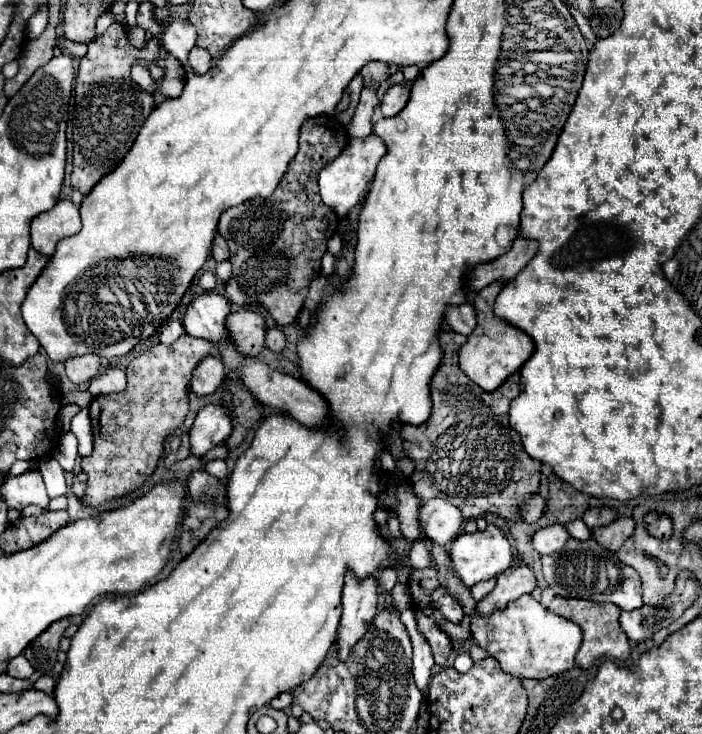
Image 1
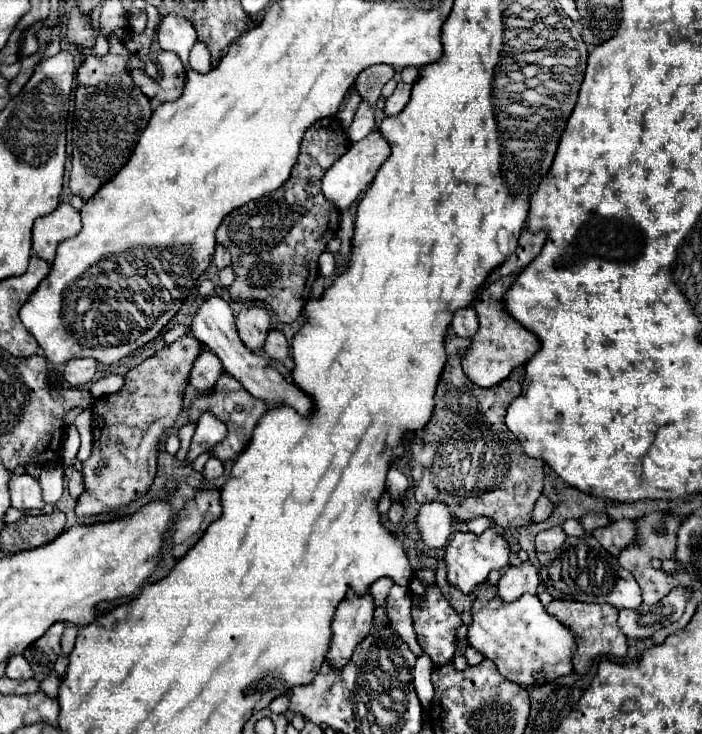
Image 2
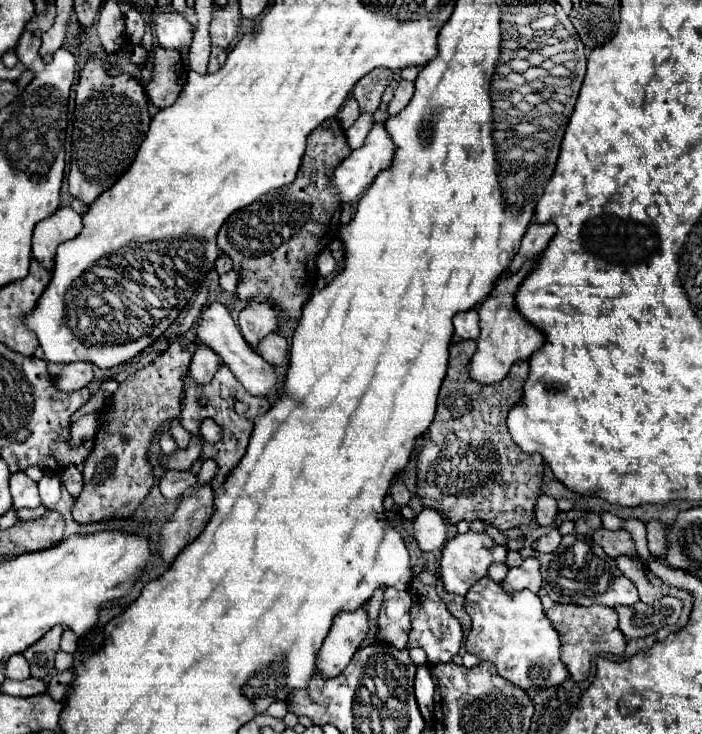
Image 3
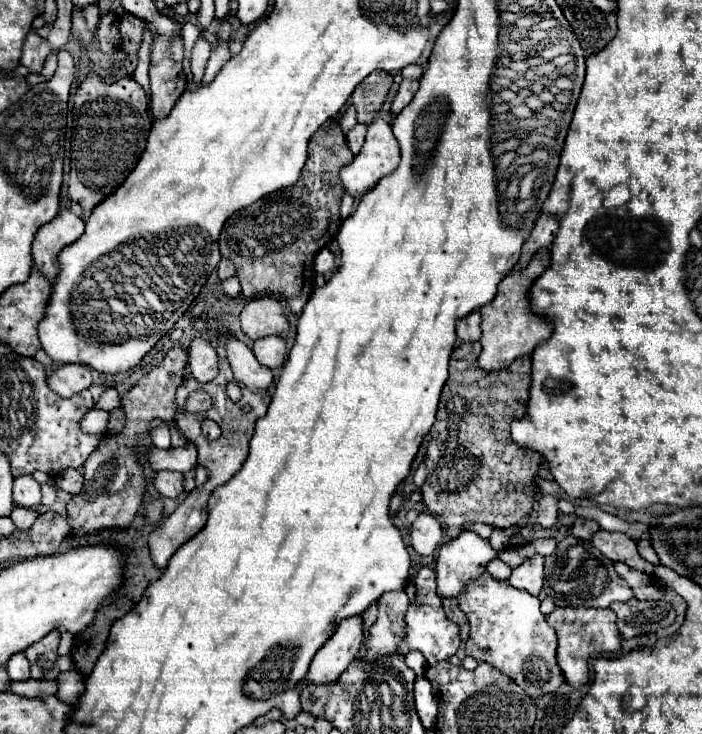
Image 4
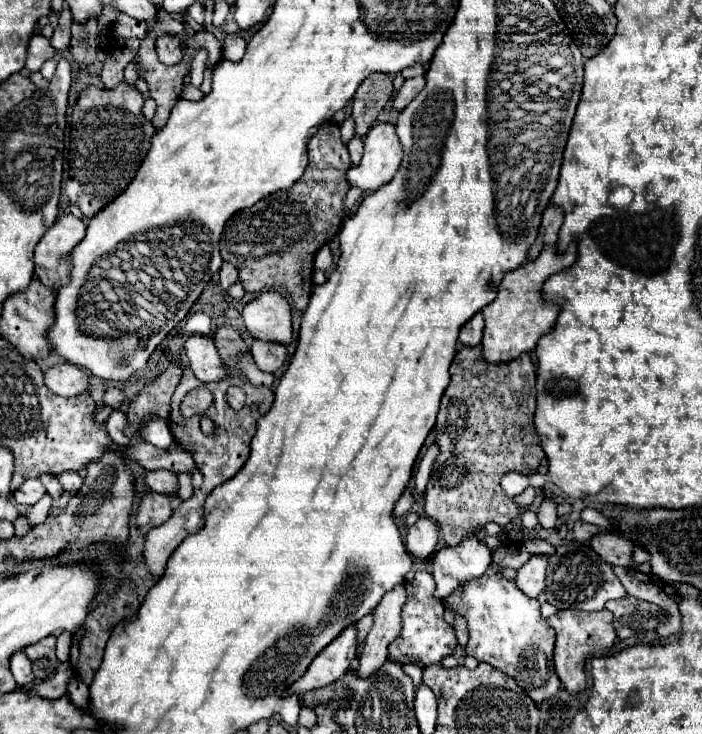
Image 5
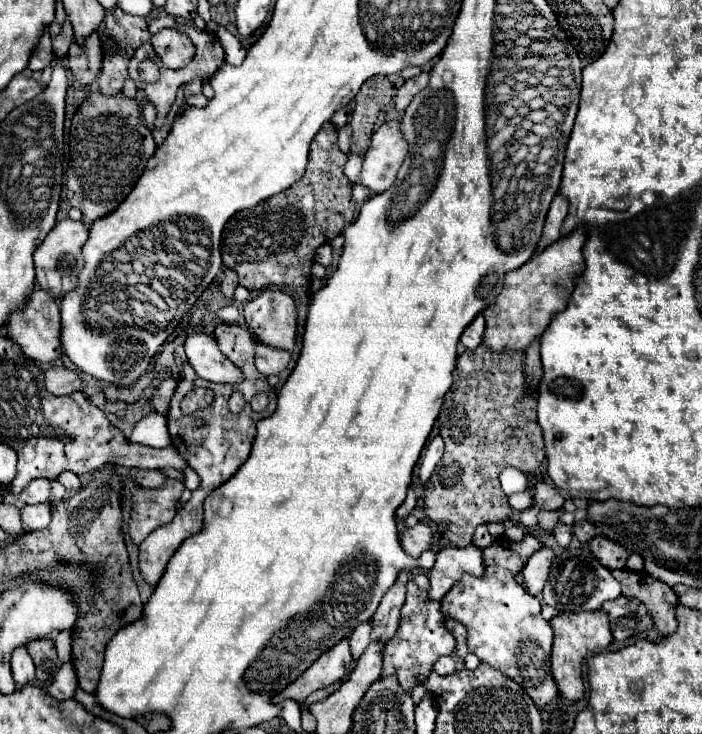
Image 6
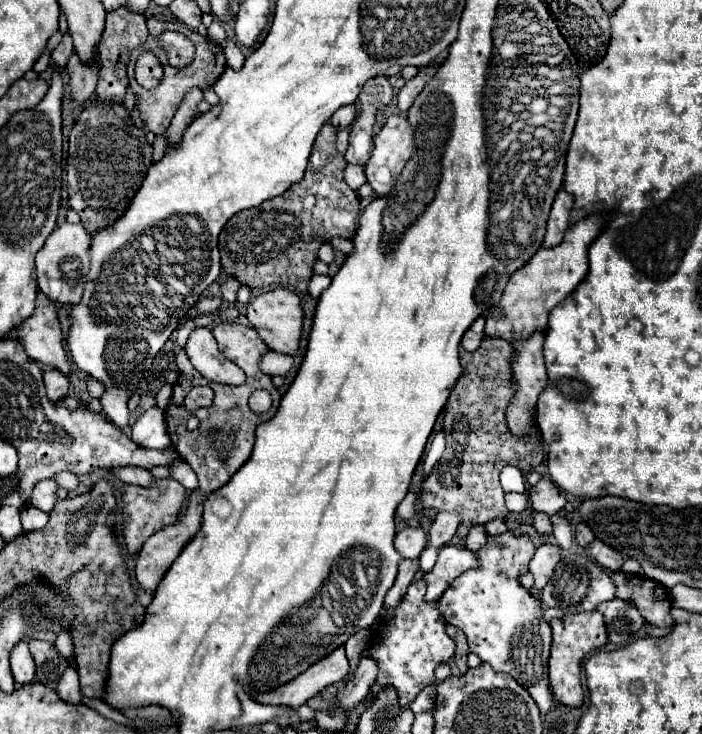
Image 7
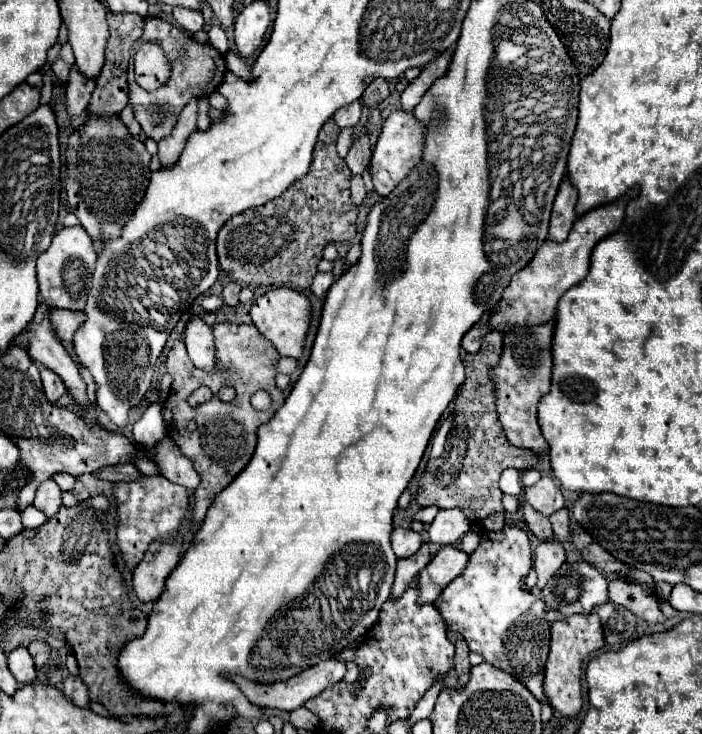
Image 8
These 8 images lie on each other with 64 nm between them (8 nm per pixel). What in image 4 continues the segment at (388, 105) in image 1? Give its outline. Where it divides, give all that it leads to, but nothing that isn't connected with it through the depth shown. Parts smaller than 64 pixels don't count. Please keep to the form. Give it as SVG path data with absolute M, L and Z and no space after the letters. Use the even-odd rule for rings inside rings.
M402 80L398 92L392 100L392 114L398 114L406 104L410 104L416 90L418 90L418 80Z

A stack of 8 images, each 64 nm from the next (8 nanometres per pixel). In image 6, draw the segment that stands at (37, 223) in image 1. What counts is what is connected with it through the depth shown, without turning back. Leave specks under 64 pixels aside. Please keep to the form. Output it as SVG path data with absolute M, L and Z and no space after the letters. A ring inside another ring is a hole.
M64 218L60 220L52 232L44 238L44 242L34 252L34 264L36 264L36 282L40 288L44 288L54 298L62 298L68 290L76 288L76 276L82 268L82 254L80 248L88 240L88 228L80 220Z

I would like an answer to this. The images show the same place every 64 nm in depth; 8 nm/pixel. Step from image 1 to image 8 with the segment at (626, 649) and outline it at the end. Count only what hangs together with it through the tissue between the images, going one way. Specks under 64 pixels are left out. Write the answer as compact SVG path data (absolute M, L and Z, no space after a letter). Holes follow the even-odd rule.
M574 614L570 618L552 622L552 644L544 672L544 694L548 702L564 716L576 716L582 708L582 662L604 646L604 632L596 614Z

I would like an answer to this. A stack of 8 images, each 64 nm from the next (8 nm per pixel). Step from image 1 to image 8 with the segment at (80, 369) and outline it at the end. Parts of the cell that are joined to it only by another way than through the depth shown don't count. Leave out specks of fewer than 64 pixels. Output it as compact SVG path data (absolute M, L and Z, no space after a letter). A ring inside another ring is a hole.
M40 366L40 374L42 374L42 386L44 386L44 392L46 392L46 398L50 402L56 402L66 392L64 382L58 378L56 372L52 372L44 366Z

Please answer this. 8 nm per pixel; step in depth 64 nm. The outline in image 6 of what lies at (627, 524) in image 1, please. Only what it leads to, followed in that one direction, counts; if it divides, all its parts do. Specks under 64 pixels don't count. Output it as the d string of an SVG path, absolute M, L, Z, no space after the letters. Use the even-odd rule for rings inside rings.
M596 536L594 540L590 540L590 550L610 570L624 568L630 556L626 548L620 548L620 544L612 544L612 540L608 540L606 536Z

